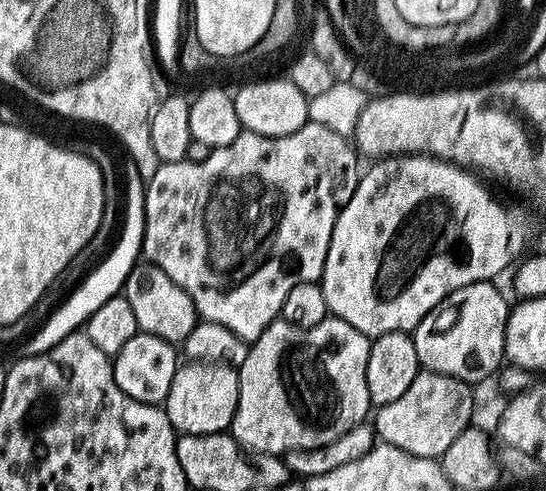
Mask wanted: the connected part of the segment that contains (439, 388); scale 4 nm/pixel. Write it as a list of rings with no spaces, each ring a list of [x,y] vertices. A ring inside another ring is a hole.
[[[430,370],[419,372],[415,380],[411,380],[411,388],[407,388],[399,400],[391,400],[391,404],[376,407],[376,437],[395,448],[403,448],[403,452],[440,459],[455,438],[471,426],[472,398],[473,392],[468,382]]]

